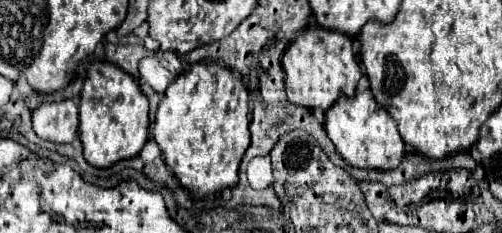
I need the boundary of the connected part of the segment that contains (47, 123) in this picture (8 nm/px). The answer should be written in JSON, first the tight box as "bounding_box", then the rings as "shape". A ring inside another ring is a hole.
{"bounding_box":[32,100,78,142],"shape":[[[72,100],[48,102],[32,112],[34,132],[50,142],[72,142],[78,136],[78,106]]]}

